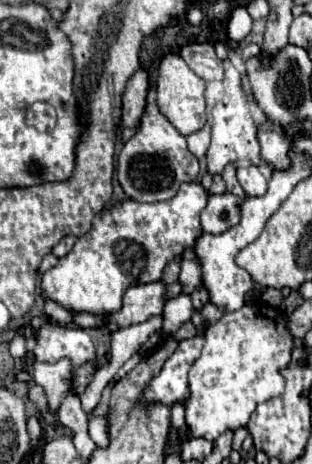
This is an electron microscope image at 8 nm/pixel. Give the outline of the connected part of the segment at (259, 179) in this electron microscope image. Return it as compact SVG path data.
M256 165L250 167L238 167L238 181L242 185L242 189L246 191L246 195L264 195L268 181L264 179L264 175L260 173L260 169Z

